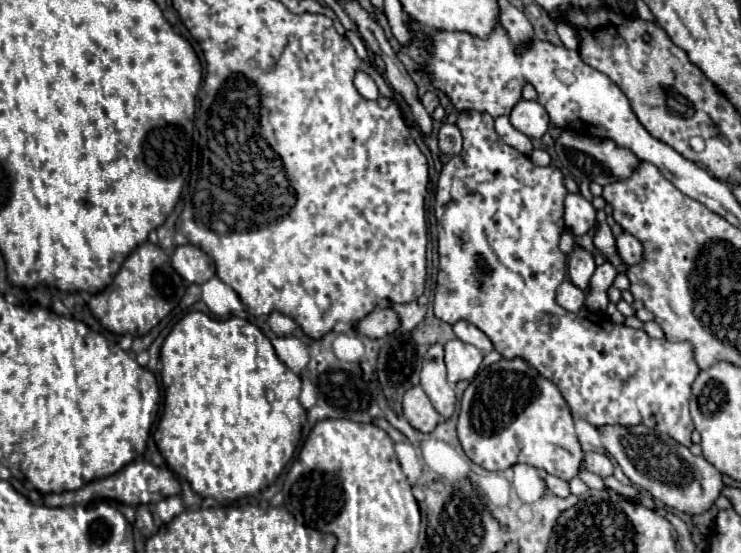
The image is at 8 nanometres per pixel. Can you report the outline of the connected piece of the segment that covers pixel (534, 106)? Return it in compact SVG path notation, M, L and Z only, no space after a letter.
M520 100L510 114L510 122L528 138L542 138L548 132L548 112L534 100Z

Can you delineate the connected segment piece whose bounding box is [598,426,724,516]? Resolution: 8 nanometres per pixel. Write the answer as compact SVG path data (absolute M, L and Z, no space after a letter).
M604 426L598 432L604 448L620 464L630 482L648 490L656 500L676 508L678 512L686 512L690 516L702 514L710 510L724 490L722 474L710 462L706 462L702 456L694 456L686 446L678 444L664 432L656 432L646 426Z

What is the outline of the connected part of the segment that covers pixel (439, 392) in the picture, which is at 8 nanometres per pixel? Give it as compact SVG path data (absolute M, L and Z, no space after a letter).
M434 344L424 354L422 372L420 372L420 384L428 398L432 400L434 408L440 412L440 416L446 420L452 416L456 406L456 394L454 388L446 380L446 364L444 364L444 346Z

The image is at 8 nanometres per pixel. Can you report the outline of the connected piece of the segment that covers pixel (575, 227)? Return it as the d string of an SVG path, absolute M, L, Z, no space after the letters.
M566 194L564 198L564 222L566 222L566 228L574 234L574 236L582 236L586 234L590 228L594 228L596 224L596 212L592 212L592 204L588 200L582 198L582 194Z

